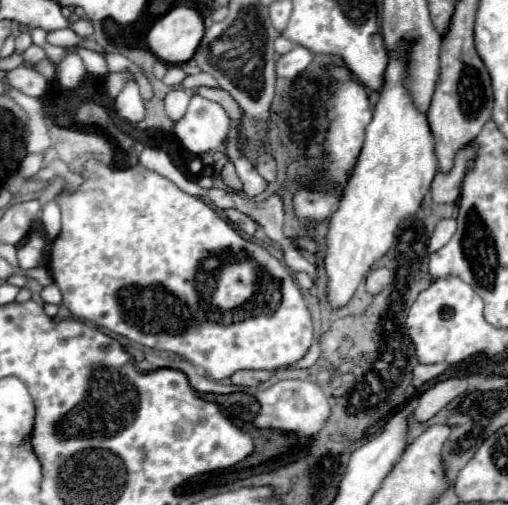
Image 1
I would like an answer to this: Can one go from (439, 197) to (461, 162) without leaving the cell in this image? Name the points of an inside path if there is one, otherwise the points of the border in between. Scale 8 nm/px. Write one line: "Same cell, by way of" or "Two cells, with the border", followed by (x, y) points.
Same cell, by way of (444, 185)

